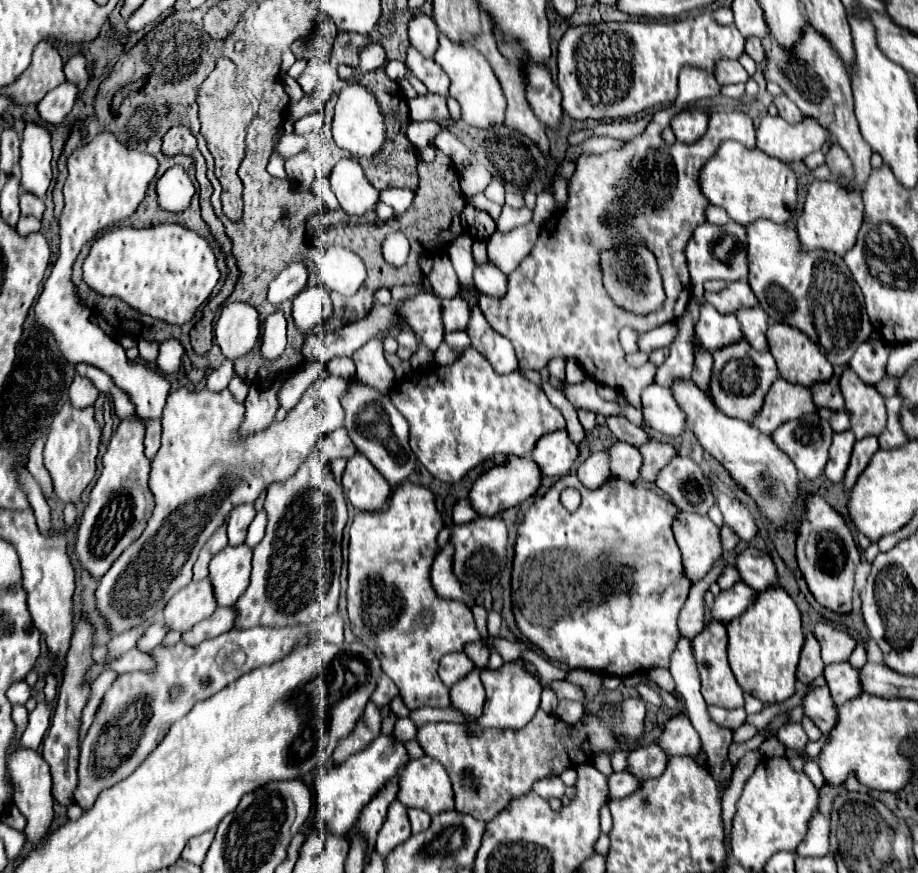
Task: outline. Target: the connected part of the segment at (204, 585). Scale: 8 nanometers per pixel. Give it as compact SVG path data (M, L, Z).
M208 578L200 582L190 582L178 590L164 608L164 622L168 630L186 632L200 620L212 616L216 610L216 600L212 594L212 584Z

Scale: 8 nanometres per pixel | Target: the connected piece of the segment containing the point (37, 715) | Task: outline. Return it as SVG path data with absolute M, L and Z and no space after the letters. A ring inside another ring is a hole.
M45 700L38 703L36 708L29 713L28 725L20 742L28 748L38 748L42 743L44 734L46 734L51 723L51 709L52 704L47 703Z

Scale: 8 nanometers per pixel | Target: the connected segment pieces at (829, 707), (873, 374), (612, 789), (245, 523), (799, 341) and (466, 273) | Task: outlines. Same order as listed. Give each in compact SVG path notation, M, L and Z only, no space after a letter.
M828 688L808 690L806 696L802 698L802 708L804 708L804 714L810 720L814 720L814 724L822 730L822 734L828 734L836 726L838 714L834 710L834 702Z
M876 338L872 342L862 342L850 360L850 368L866 384L876 384L878 380L884 378L888 352L890 352L888 344L884 344L880 338Z
M616 772L608 776L608 800L624 798L630 792L634 792L640 786L640 782L630 772Z
M254 504L236 506L230 512L230 518L228 518L228 544L230 546L236 546L236 544L242 544L244 542L246 530L248 530L250 522L254 520L254 516L256 516Z
M772 324L768 328L768 350L776 360L780 376L792 384L810 386L814 382L830 380L832 376L830 362L820 354L818 346L812 344L812 340L808 340L808 336L804 336L804 332L800 332L798 328L792 328L788 324Z
M462 234L456 242L448 246L448 258L458 274L458 280L464 288L472 284L472 272L474 272L474 258L472 258L472 238L468 234Z

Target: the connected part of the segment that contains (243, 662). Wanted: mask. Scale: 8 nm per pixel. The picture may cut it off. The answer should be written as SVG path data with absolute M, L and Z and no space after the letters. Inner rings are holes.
M336 612L330 618L324 618L324 628L318 622L312 622L308 626L286 626L286 628L268 628L268 626L256 626L250 630L230 630L218 638L204 640L198 646L186 646L184 642L178 642L174 646L158 646L152 650L152 656L158 662L158 668L154 674L146 672L132 672L120 674L108 694L104 696L104 702L100 704L96 718L88 730L88 736L84 738L84 744L80 748L80 760L78 760L78 784L74 792L74 802L88 810L96 796L104 790L114 786L116 782L130 776L136 766L162 742L168 728L188 714L192 706L200 700L206 700L226 688L228 684L236 682L240 676L252 672L254 668L274 664L290 654L290 650L296 646L296 642L302 636L308 636L310 632L322 630L326 642L344 642L344 620ZM210 678L210 686L204 686L202 680ZM178 686L180 696L176 700L170 700L170 688Z

